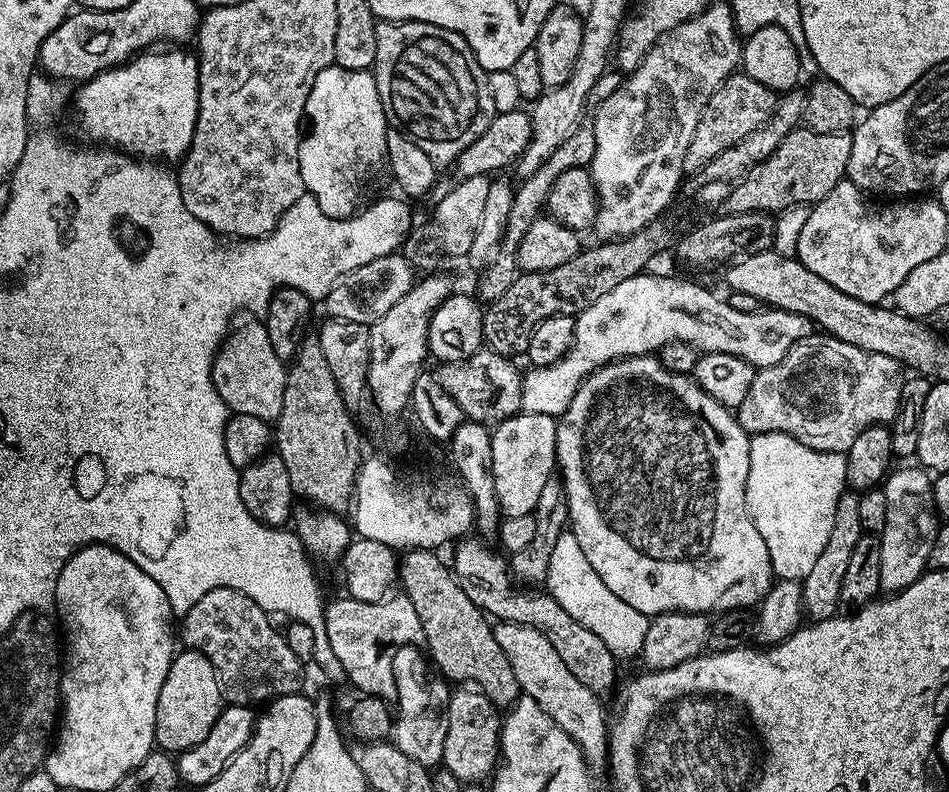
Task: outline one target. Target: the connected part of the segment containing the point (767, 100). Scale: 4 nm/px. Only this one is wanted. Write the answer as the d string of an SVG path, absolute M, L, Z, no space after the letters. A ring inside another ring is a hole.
M733 74L727 76L710 94L702 114L698 118L698 126L694 126L694 138L690 138L690 146L686 146L686 158L684 159L684 171L688 174L701 172L722 150L730 150L746 134L754 134L754 130L764 127L764 123L772 117L772 111L776 109L778 96L775 91L756 82L754 78L745 74Z

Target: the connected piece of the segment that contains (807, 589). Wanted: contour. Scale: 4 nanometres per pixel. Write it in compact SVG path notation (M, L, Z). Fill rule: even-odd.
M845 490L838 498L838 504L834 506L834 526L830 526L830 538L826 538L826 547L822 549L822 554L818 554L810 574L806 574L806 578L800 584L804 616L809 621L833 619L841 607L842 577L846 574L854 546L858 546L858 538L865 535L862 517L858 515L859 501L859 495L851 490Z

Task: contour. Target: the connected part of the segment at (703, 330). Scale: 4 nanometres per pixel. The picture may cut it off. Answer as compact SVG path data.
M637 278L621 282L608 296L598 298L594 306L586 306L586 310L575 317L576 329L572 345L568 352L558 362L545 368L533 367L532 372L525 371L522 379L522 408L523 411L534 414L560 417L570 406L574 394L580 388L580 383L591 372L597 372L602 366L623 360L633 354L646 356L655 353L666 343L688 343L700 354L717 352L718 354L732 353L734 358L742 358L752 363L759 370L766 366L774 366L776 360L784 357L784 352L794 346L802 338L809 336L810 322L802 314L781 312L779 310L761 310L754 313L743 313L722 302L721 297L712 296L708 288L695 288L688 280L644 280Z

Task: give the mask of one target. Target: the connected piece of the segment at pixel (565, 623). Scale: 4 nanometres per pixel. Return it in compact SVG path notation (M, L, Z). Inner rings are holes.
M461 539L455 545L457 548L454 552L454 562L452 561L453 575L462 586L463 593L485 615L497 621L524 624L538 629L561 655L562 662L569 667L570 674L592 692L602 694L604 690L612 687L616 680L618 660L602 638L570 617L551 593L532 588L519 588L510 575L505 557L494 554L482 543L472 539Z

